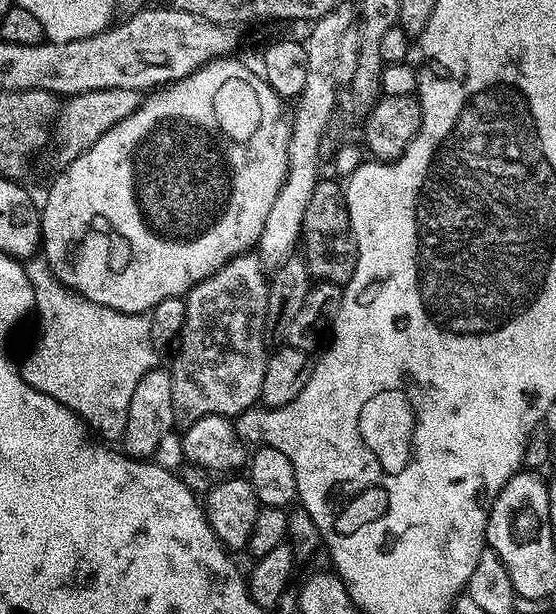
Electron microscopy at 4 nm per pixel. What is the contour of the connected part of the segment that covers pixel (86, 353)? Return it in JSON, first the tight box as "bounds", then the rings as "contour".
{"bounds":[20,256,159,443],"contour":[[[44,256],[28,259],[24,268],[25,274],[33,284],[33,310],[41,317],[41,331],[37,334],[37,343],[34,344],[33,351],[26,356],[25,363],[20,363],[21,379],[31,388],[71,408],[80,416],[86,427],[106,443],[120,443],[127,428],[128,409],[135,386],[144,374],[159,362],[159,352],[151,344],[148,317],[145,314],[124,314],[121,310],[112,310],[109,306],[100,306],[87,300],[76,290],[64,286],[53,275]]]}

